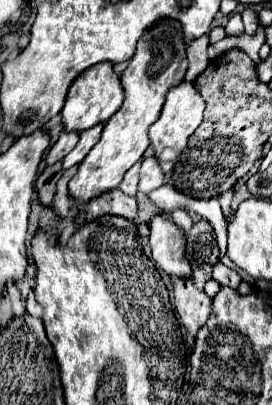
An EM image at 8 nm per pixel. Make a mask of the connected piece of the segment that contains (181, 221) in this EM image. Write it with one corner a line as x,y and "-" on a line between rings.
174,209
174,211
172,211
172,221
174,221
180,229
184,229
184,231
190,231
190,229
192,229
192,219
190,219
190,215
188,215
184,209

